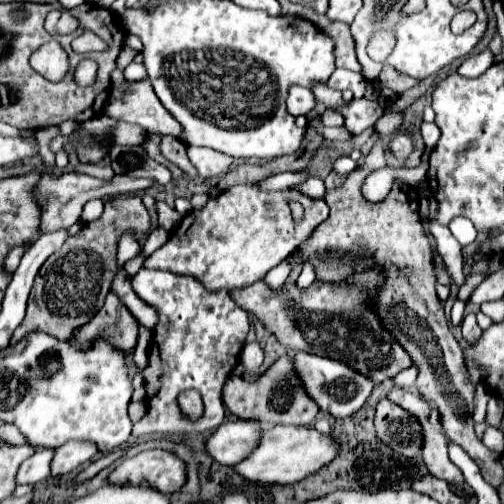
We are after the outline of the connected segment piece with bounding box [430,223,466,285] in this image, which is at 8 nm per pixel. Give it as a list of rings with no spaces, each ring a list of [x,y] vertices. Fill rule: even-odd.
[[[430,223],[430,233],[434,235],[436,239],[436,245],[438,245],[438,253],[440,257],[444,259],[450,275],[454,277],[454,281],[458,285],[464,283],[466,275],[462,271],[462,249],[460,245],[456,245],[456,239],[452,237],[450,229],[444,229],[442,225],[436,225],[436,223]]]

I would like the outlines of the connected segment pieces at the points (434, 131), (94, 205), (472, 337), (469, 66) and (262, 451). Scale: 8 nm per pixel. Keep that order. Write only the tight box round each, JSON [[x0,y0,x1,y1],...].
[[422,122,440,149],[82,199,104,223],[462,313,482,343],[458,51,494,79],[234,425,340,483]]

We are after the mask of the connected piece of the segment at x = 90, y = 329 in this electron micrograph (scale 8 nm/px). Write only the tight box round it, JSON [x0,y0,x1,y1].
[72,291,138,353]

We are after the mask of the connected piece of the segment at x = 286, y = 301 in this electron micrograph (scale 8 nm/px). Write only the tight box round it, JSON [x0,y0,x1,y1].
[230,267,412,383]

